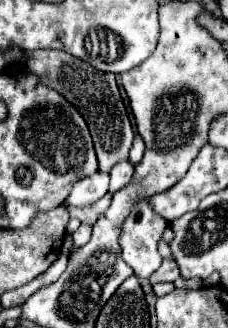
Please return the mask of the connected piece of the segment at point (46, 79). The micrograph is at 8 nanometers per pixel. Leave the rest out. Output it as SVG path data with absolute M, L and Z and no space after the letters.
M34 50L32 54L28 54L26 68L30 72L34 72L42 80L42 84L60 92L84 116L84 120L90 128L92 140L94 140L98 166L102 172L108 172L112 168L112 164L128 158L134 130L130 126L128 112L120 98L120 90L118 90L114 74L100 72L100 70L92 68L88 62L74 58L72 54L68 54L64 50Z

